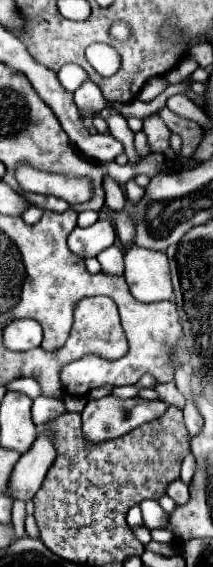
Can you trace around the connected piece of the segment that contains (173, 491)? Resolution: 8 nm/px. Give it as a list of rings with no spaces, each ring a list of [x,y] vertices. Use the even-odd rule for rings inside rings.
[[[175,480],[169,488],[167,488],[167,494],[175,500],[177,506],[185,506],[189,502],[189,490],[187,486],[181,482],[181,480]]]

